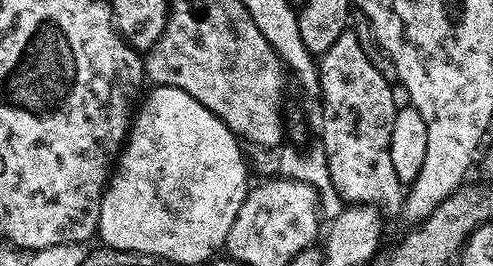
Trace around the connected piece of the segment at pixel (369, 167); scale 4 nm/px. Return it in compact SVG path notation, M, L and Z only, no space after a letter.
M348 31L337 38L337 43L329 51L321 54L317 61L319 67L319 93L323 97L323 138L321 144L327 162L333 187L344 202L353 205L373 205L384 214L398 214L403 208L405 185L397 179L393 171L393 158L389 156L389 139L393 139L393 119L397 102L393 85L381 77L381 73L365 59L357 35Z

